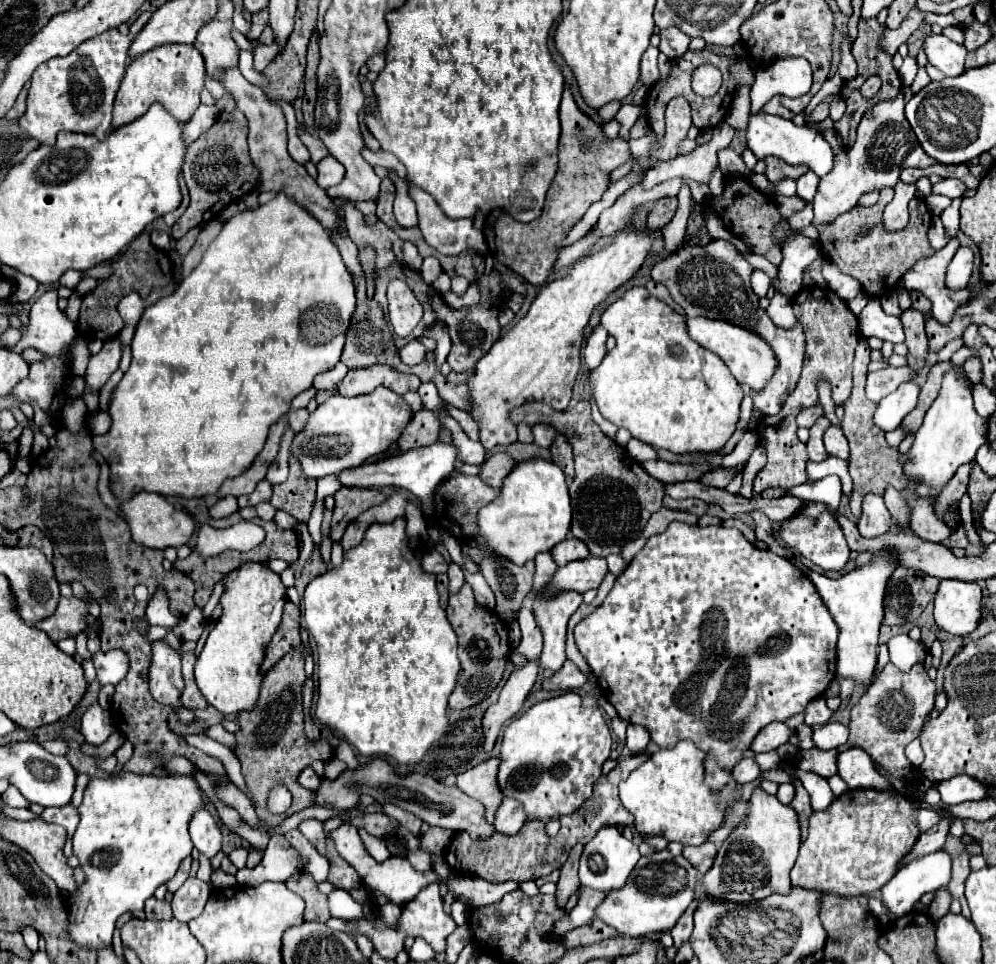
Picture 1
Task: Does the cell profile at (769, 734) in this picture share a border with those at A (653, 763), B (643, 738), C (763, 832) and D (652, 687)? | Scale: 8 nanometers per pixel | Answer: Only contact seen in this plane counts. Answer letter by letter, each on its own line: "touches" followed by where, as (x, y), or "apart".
A: apart
B: apart
C: apart
D: touches (762, 729)

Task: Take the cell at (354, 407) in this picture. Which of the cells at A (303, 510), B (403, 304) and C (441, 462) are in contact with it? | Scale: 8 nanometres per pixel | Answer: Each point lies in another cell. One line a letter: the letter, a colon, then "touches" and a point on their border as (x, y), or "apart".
A: touches (302, 467)
B: apart
C: touches (351, 468)

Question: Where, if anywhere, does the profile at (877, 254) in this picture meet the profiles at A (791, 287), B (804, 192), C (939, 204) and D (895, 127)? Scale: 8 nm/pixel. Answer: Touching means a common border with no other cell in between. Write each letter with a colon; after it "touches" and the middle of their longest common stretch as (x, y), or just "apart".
A: touches (820, 249)
B: apart
C: touches (927, 206)
D: touches (838, 215)

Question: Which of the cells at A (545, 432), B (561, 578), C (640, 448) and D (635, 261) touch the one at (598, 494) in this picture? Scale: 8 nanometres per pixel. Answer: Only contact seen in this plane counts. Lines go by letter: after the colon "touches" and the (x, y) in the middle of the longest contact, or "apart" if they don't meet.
A: touches (547, 425)
B: touches (598, 556)
C: touches (631, 454)
D: touches (530, 401)

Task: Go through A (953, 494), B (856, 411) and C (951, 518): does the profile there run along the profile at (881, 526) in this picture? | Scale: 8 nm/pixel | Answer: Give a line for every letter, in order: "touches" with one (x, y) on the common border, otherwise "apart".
A: apart
B: touches (863, 500)
C: apart

